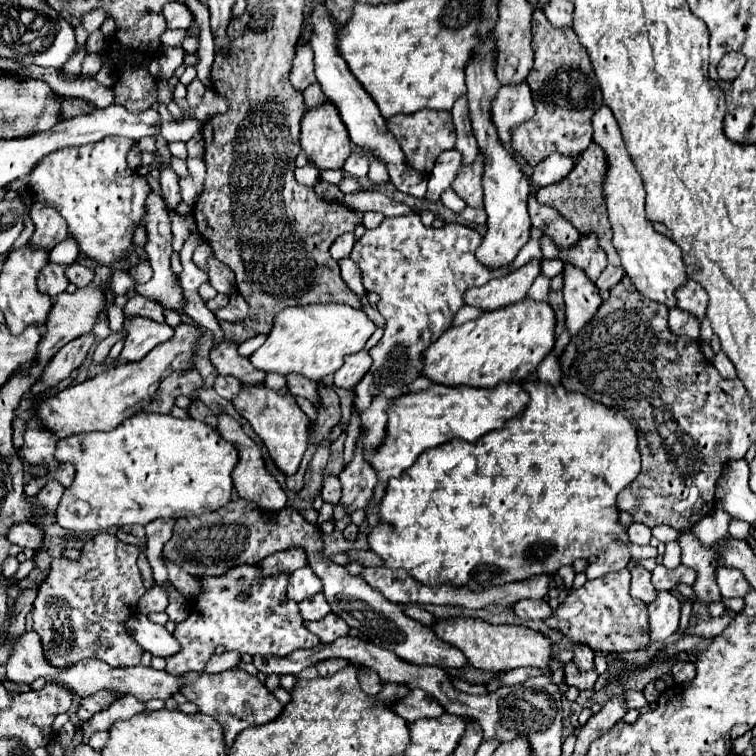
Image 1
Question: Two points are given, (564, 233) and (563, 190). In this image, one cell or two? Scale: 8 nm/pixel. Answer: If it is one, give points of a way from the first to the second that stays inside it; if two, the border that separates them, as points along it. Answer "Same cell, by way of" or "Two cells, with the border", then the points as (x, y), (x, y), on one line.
Two cells, with the border (544, 204), (558, 210), (558, 213), (561, 213), (562, 217), (565, 217), (565, 220), (568, 220), (578, 230), (578, 233), (582, 235)

